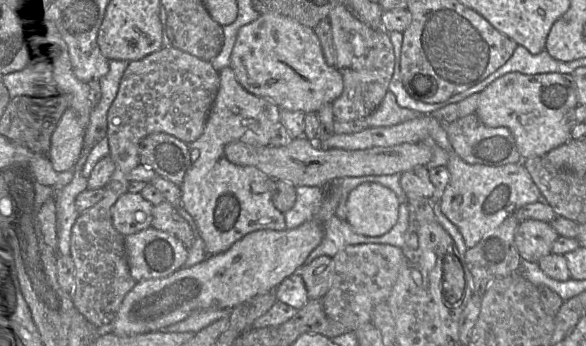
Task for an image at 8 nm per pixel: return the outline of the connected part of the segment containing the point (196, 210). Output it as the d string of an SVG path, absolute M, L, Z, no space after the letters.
M230 66L219 72L219 88L209 111L202 134L189 143L190 163L181 184L181 204L195 220L199 234L204 241L208 255L228 250L236 241L257 230L286 229L284 213L272 202L272 179L253 166L238 166L224 155L226 144L241 141L254 146L268 146L274 136L276 125L280 123L280 108L272 101L255 96L246 91L235 78Z

